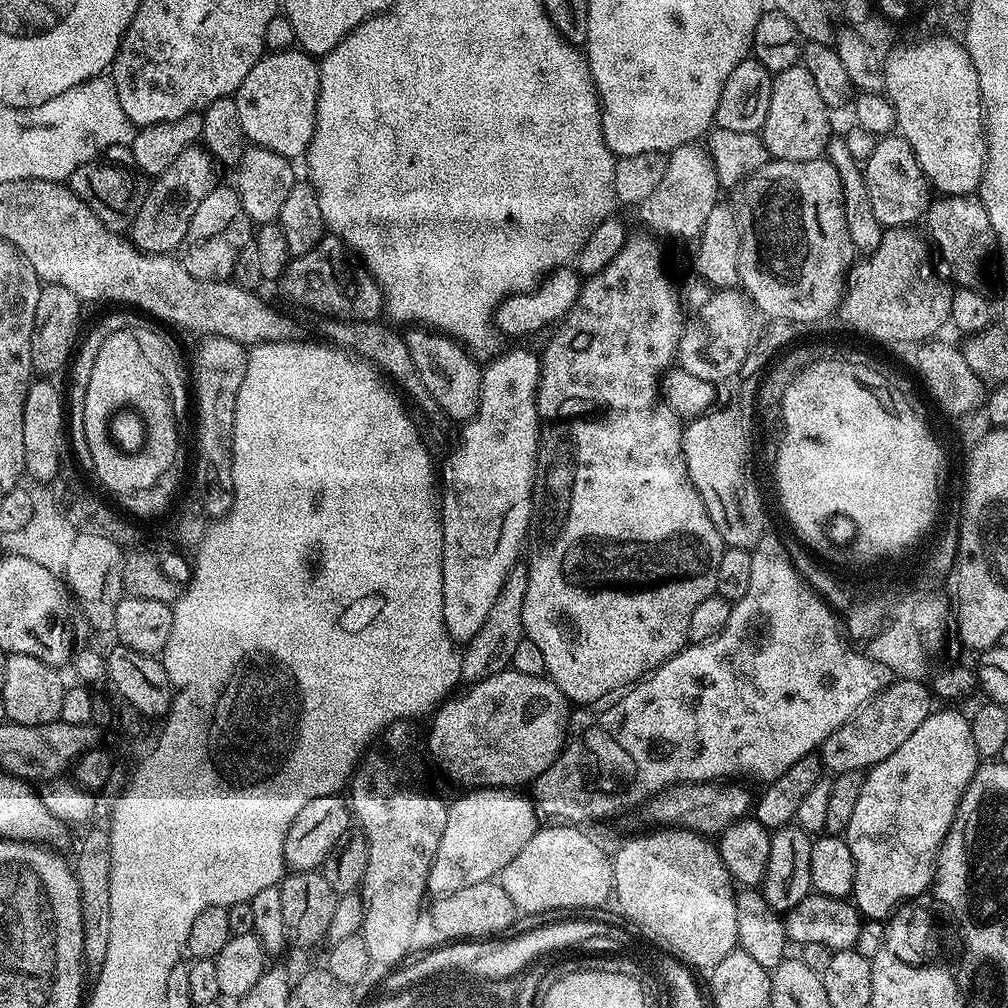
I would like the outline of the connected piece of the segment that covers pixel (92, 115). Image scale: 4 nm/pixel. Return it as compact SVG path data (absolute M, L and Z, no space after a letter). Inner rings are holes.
M104 74L70 86L58 98L27 109L23 116L24 124L13 126L6 149L23 162L25 180L67 181L86 162L109 148L131 145L137 133L130 118L126 118L126 110L122 110L122 102L118 102L114 82Z

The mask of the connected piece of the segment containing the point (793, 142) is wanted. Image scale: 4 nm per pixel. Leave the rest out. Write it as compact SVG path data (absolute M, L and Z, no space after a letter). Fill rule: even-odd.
M803 63L790 66L790 70L775 73L770 90L770 110L766 110L766 122L762 129L769 157L772 160L786 162L821 159L833 135L828 115L830 115L829 106L822 100L813 75Z

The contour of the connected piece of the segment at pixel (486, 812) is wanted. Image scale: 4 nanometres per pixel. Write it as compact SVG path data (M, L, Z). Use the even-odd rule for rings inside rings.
M473 788L465 791L465 796L448 804L446 830L442 830L442 842L438 842L438 854L434 854L428 875L429 893L448 895L454 890L464 890L466 886L486 884L499 877L502 869L510 866L510 861L518 855L518 850L522 850L522 846L534 838L537 828L542 824L535 803L529 797L527 800L522 793L523 791L511 788Z

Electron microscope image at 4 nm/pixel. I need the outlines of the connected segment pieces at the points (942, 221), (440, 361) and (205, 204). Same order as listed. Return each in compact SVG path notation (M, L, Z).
M976 194L967 196L941 195L936 199L933 199L928 205L926 221L928 220L929 233L927 232L927 235L930 237L938 256L938 251L940 251L940 256L944 259L944 264L948 267L949 274L957 280L955 283L962 288L979 289L981 287L980 283L984 280L984 267L988 264L988 255L991 252L993 255L996 243L996 235L990 226L990 214L986 214L986 206L981 202L979 195Z
M412 330L407 333L406 341L410 358L422 376L423 385L438 402L445 414L455 422L467 422L475 416L480 401L481 365L476 365L459 343L451 337L432 330Z
M217 186L210 190L210 194L206 194L194 218L190 218L190 230L186 230L186 238L179 246L178 259L190 274L194 274L194 278L228 280L238 262L238 256L253 240L254 225L246 210L242 210L242 202L235 187Z

